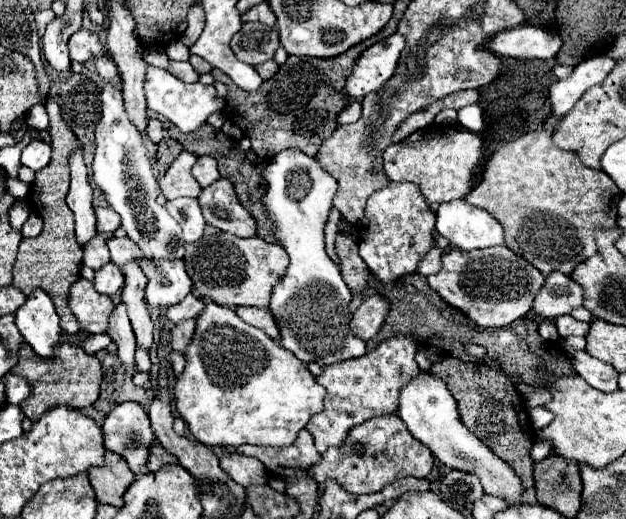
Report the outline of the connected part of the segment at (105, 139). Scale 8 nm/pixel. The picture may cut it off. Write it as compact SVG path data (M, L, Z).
M105 84L101 90L101 106L103 118L95 130L97 142L97 152L93 160L95 184L105 194L109 206L121 216L121 228L141 248L145 260L157 262L183 258L185 248L179 224L157 202L159 184L153 176L151 164L147 162L147 158L143 158L143 144L139 142L139 134L135 134L135 126L131 126L131 120L123 110L121 90L113 84Z

